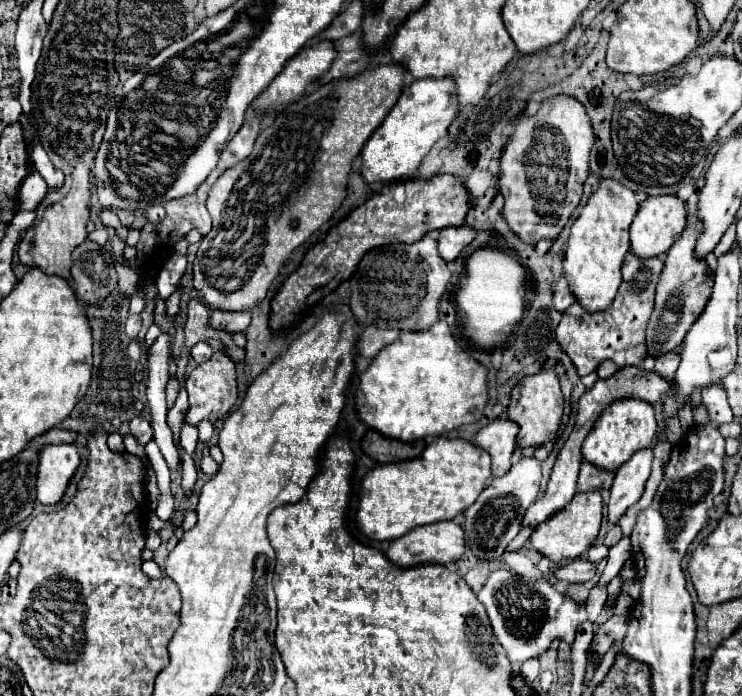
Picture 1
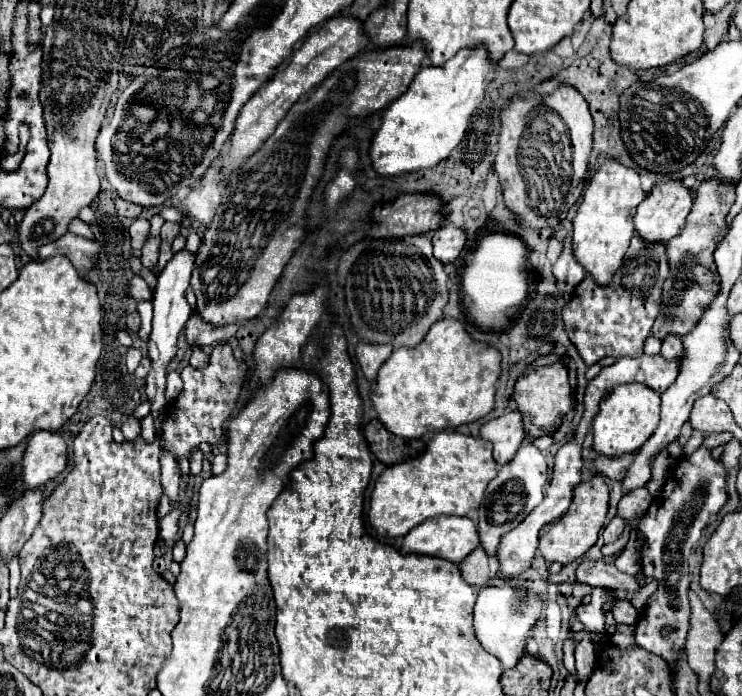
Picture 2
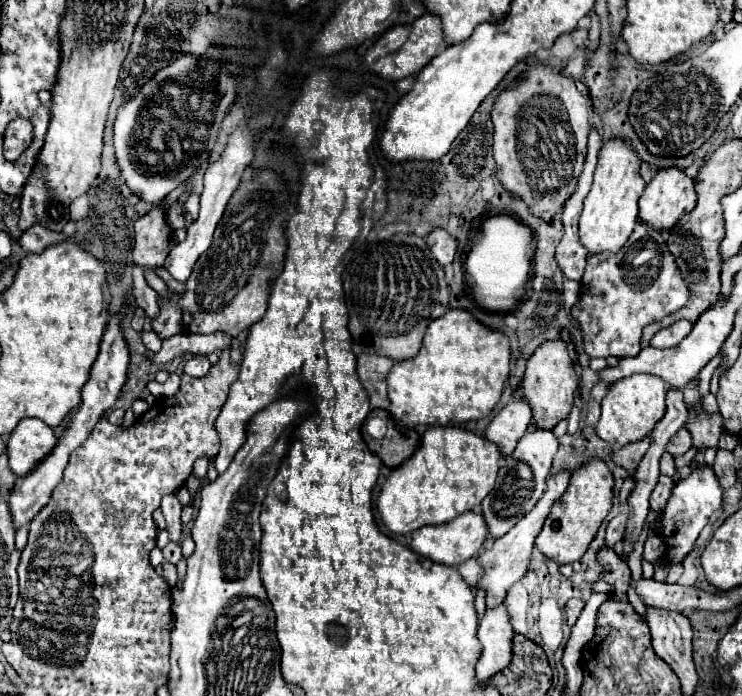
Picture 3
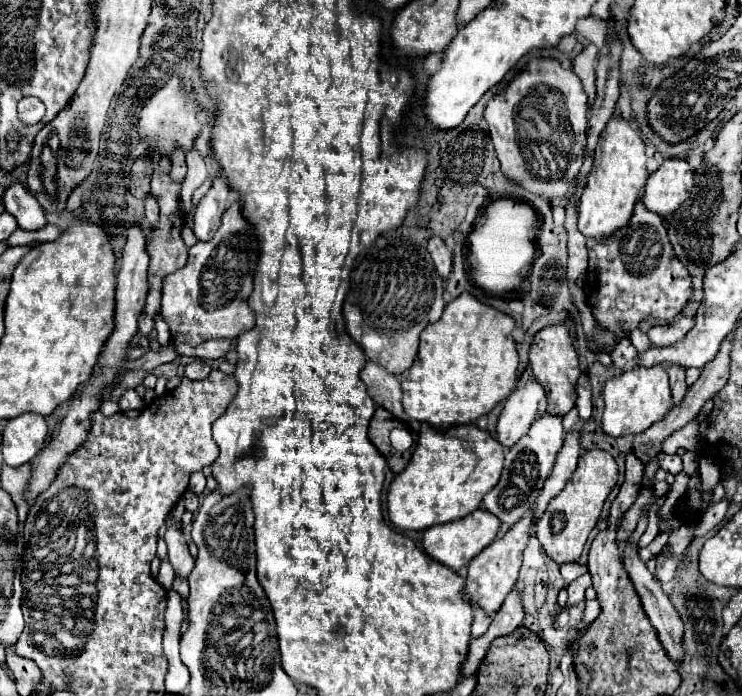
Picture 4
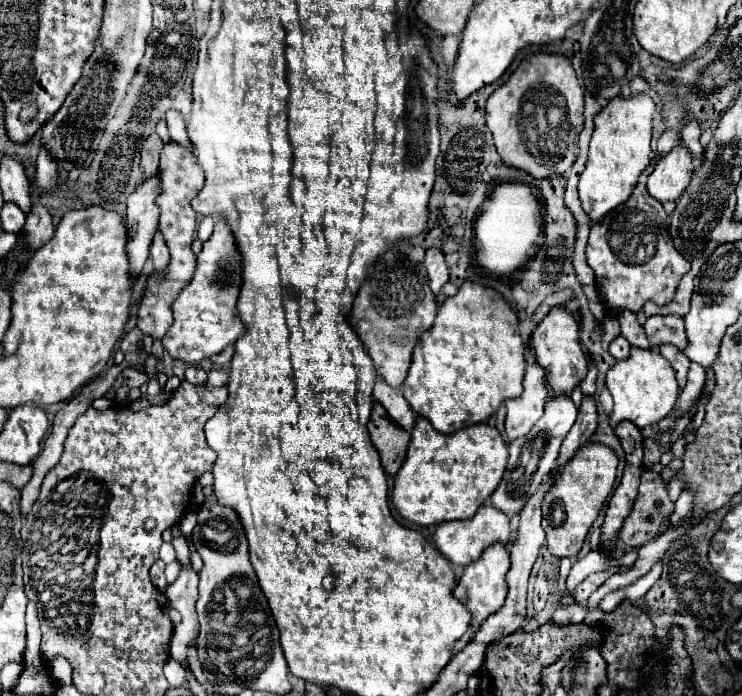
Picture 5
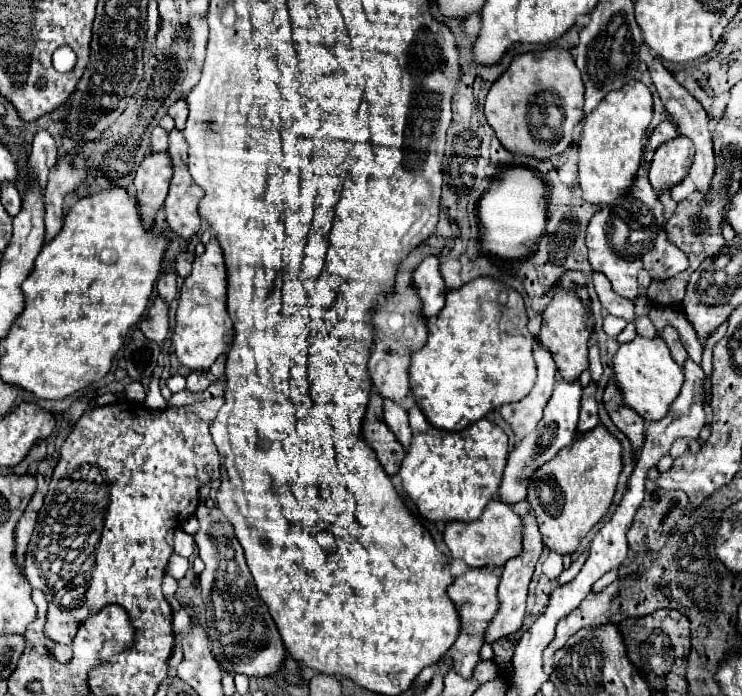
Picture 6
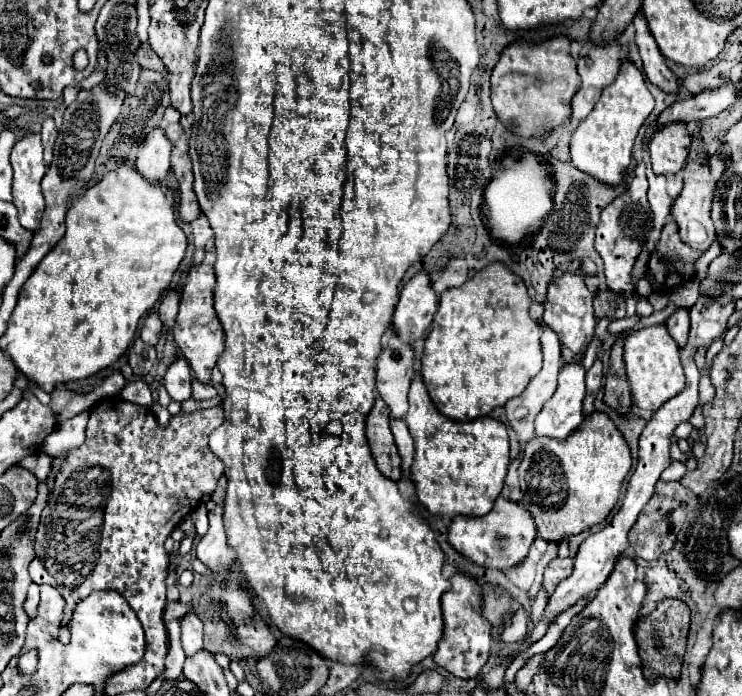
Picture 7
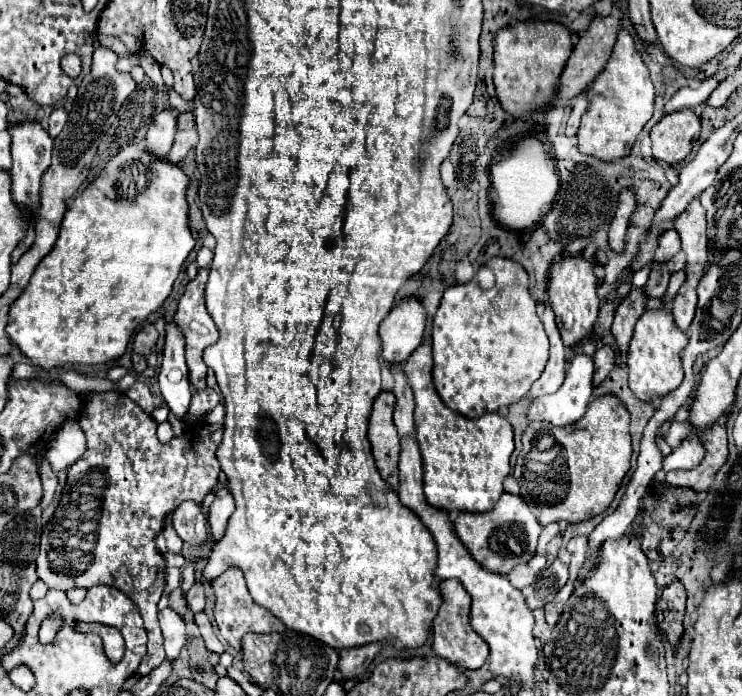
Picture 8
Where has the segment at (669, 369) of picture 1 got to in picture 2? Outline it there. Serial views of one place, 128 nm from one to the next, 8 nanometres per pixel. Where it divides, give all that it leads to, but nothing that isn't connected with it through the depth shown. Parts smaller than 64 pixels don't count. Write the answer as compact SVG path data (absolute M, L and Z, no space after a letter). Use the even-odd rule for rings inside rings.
M668 336L668 340L662 342L660 356L664 356L666 360L678 358L678 356L680 356L680 338L678 338L678 336Z

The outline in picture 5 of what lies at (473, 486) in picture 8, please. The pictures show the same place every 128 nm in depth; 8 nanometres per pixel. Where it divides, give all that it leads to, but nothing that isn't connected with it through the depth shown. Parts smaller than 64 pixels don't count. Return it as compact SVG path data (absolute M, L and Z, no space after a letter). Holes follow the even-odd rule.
M420 418L412 432L406 460L396 474L392 504L398 514L418 526L466 520L486 502L500 484L508 460L508 448L500 432L488 424L466 426L452 434L442 434Z

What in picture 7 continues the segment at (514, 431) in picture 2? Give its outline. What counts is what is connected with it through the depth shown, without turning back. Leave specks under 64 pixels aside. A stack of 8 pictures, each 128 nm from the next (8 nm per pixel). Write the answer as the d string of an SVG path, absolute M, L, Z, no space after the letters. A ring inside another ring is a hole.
M544 326L542 334L540 334L540 342L542 342L542 356L544 356L542 370L534 376L534 380L530 380L528 388L524 390L524 394L520 394L520 398L512 398L512 400L508 400L506 406L504 406L506 418L508 418L510 426L516 430L518 442L520 442L520 456L512 462L516 468L518 468L522 456L524 456L524 446L526 446L526 442L532 440L532 436L534 436L534 418L536 418L536 414L542 410L542 406L552 398L552 394L554 394L554 390L556 390L556 378L558 378L560 368L562 368L562 354L560 354L560 340L558 340L558 336L556 336L550 328Z

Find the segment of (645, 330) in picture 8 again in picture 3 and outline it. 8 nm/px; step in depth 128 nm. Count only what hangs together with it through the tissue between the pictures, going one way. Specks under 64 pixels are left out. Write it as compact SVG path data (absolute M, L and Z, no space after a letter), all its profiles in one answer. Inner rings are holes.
M628 376L624 380L618 380L612 384L602 398L602 416L596 424L596 434L610 442L612 446L626 446L632 442L638 442L646 438L656 422L664 416L664 400L666 400L666 388L664 382L658 376Z

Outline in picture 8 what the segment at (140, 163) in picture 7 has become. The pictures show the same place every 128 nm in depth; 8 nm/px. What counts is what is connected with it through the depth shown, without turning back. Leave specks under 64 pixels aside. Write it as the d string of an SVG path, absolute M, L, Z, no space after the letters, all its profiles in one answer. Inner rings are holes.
M174 110L160 112L154 118L152 126L148 128L148 134L144 140L144 150L160 160L166 158L172 148L174 134L176 134L176 112Z

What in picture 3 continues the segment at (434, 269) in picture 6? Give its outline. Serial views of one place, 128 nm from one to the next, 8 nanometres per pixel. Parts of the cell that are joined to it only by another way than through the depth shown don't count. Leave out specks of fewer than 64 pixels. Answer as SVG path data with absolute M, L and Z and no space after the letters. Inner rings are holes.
M436 228L436 230L432 230L432 232L426 236L426 240L428 240L428 246L430 246L430 250L432 250L432 256L434 256L442 266L452 264L454 254L456 254L456 248L458 248L458 242L456 242L456 238L454 238L452 234L448 234L444 228Z

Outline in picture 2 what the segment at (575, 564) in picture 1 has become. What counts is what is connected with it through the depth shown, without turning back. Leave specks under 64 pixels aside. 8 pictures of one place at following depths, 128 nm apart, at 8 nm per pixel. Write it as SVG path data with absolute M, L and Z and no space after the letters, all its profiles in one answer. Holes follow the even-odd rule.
M582 560L576 568L576 582L608 590L626 590L628 594L636 594L640 590L640 584L632 576L620 572L614 562L608 560Z

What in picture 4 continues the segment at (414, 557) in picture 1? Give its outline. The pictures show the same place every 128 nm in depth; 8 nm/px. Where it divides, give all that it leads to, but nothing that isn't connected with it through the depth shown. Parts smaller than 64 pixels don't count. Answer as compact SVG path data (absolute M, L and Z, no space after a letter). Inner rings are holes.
M478 508L472 514L468 514L466 518L428 528L422 536L422 548L432 560L438 560L440 564L444 564L452 570L460 570L462 566L468 566L468 562L476 554L480 554L488 544L494 542L496 534L498 534L498 528L500 528L500 522L496 520L496 516L492 518L490 512Z

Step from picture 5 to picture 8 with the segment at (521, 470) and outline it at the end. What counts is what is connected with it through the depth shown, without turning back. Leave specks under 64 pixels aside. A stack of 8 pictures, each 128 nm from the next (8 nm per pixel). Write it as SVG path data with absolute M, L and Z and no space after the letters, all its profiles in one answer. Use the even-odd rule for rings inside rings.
M568 354L568 360L570 360L570 366L566 368L566 380L560 386L560 390L556 394L540 396L530 404L530 410L528 410L528 420L530 422L544 420L544 422L550 422L556 428L564 428L564 426L570 426L570 424L578 422L584 416L584 412L588 408L588 402L592 398L592 372L594 372L592 356L584 356L584 354L570 356Z

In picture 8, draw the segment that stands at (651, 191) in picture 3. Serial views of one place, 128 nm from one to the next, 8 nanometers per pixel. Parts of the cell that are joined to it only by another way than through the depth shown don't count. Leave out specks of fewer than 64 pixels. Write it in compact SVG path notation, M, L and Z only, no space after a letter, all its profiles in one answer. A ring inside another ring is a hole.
M680 110L670 116L664 116L652 130L650 130L650 140L652 140L652 158L658 162L666 162L670 166L680 164L692 150L692 142L700 134L700 118L692 110Z

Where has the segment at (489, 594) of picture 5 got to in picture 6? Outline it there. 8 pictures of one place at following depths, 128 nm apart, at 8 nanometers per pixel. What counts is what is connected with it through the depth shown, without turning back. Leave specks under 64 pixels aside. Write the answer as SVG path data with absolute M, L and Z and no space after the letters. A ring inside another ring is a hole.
M482 566L482 568L474 568L464 572L462 576L458 576L454 580L452 586L448 586L448 596L452 598L452 602L458 608L458 614L462 618L462 630L458 640L454 642L454 646L448 650L446 658L452 658L452 670L458 672L464 678L472 678L472 670L474 666L480 662L478 652L484 644L484 632L488 622L496 616L498 608L500 608L500 600L498 600L498 574L494 566Z

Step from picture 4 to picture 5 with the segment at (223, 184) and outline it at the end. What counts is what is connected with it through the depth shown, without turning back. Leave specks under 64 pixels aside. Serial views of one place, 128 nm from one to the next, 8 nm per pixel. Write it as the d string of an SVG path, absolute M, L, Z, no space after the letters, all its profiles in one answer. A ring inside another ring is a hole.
M204 216L202 220L200 220L198 229L197 229L197 237L200 238L202 242L205 242L210 238L210 234L212 234L212 228L214 228L214 216Z

